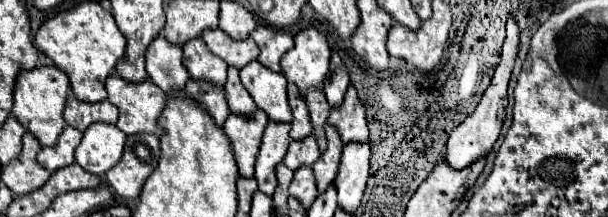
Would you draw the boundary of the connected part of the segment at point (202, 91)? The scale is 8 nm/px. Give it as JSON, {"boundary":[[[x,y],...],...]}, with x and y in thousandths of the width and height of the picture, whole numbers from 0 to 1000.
{"boundary":[[[313,364],[303,401],[303,429],[313,438],[319,465],[332,475],[342,521],[352,539],[355,576],[365,585],[375,521],[375,475],[368,465],[368,410],[362,392],[349,392],[349,373],[322,373]]]}

